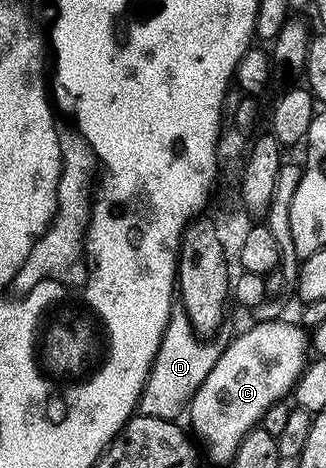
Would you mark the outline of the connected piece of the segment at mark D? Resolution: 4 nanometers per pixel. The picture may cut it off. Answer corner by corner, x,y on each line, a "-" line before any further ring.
181,309
172,310
157,357
147,374
143,392
139,398
138,414
162,419
175,419
184,414
195,391
205,381
218,361
220,344
199,336
189,317

